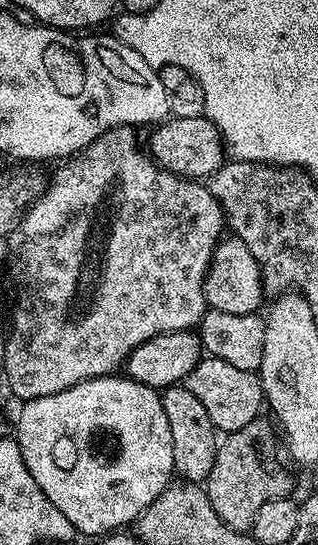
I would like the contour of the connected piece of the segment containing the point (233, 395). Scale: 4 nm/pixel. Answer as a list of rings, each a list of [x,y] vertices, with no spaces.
[[[204,357],[188,373],[184,381],[188,393],[204,405],[208,417],[212,417],[212,425],[219,432],[229,433],[236,429],[244,429],[252,420],[259,418],[264,411],[262,380],[255,372],[236,369],[236,365],[228,365],[228,361],[220,361],[213,357]]]

